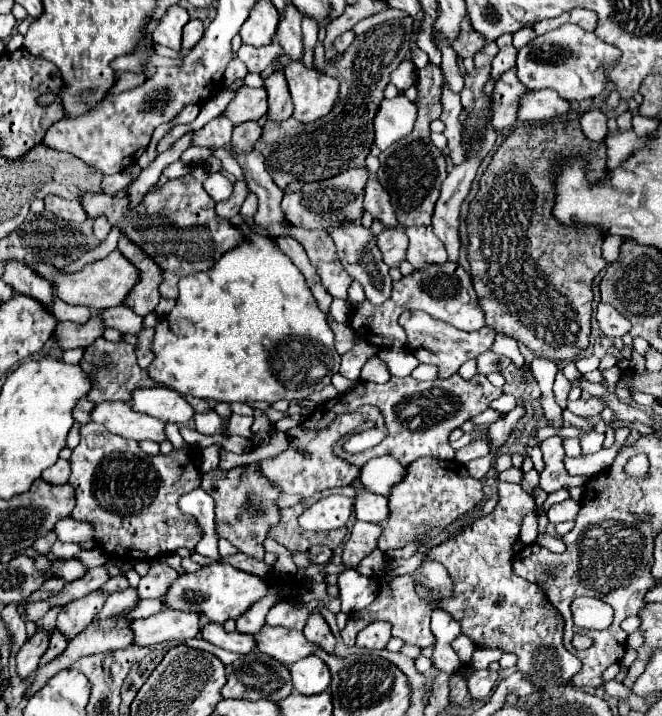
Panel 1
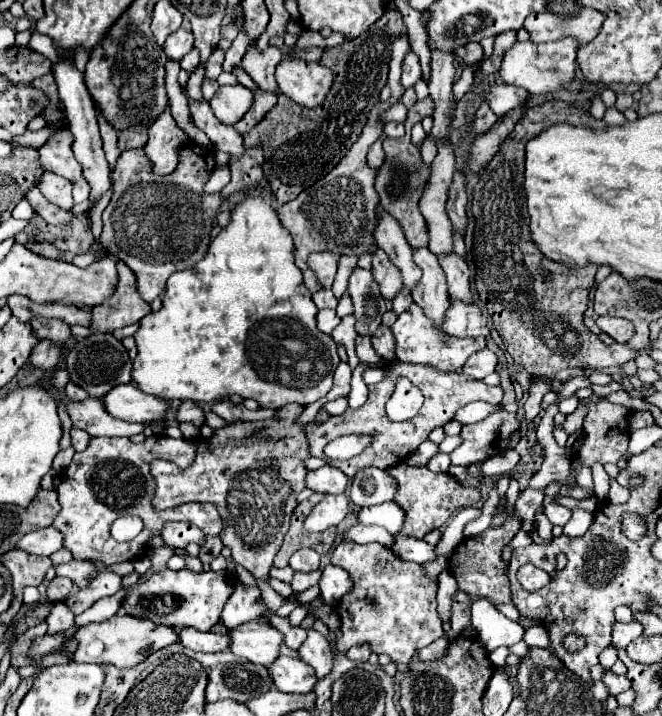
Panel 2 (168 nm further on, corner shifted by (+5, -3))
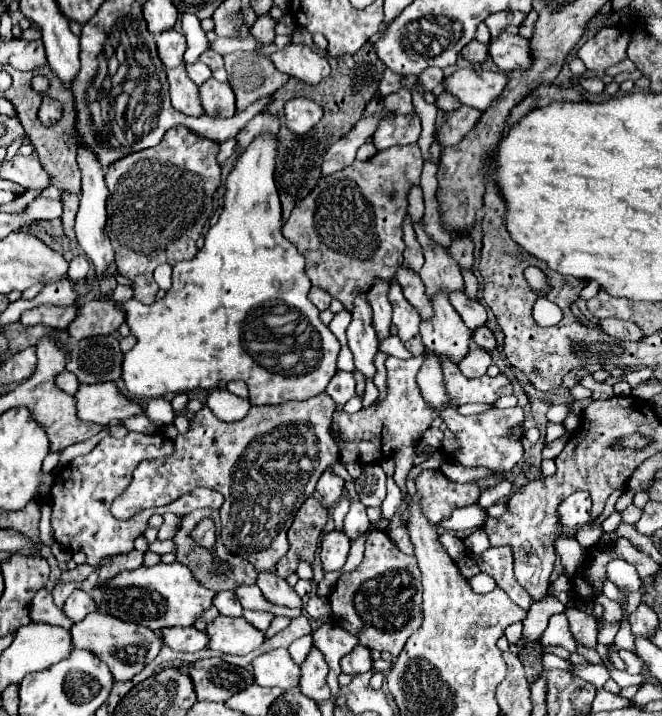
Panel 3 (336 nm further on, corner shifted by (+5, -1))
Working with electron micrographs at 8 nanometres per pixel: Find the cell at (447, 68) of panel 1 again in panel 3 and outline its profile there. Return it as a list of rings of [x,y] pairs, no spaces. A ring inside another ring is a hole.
[[[412,187],[408,193],[408,217],[412,223],[418,223],[424,215],[423,193],[420,187]]]

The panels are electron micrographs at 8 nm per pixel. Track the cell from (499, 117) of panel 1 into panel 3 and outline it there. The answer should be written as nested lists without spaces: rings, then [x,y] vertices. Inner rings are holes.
[[[460,105],[454,111],[446,111],[444,113],[444,123],[436,133],[436,141],[442,147],[450,147],[456,145],[478,121],[482,113],[478,109],[470,109],[466,105]]]

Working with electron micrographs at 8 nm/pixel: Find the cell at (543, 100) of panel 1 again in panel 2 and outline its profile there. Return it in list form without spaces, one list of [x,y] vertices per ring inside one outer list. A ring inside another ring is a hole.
[[[500,83],[500,85],[492,85],[490,91],[484,95],[484,99],[490,103],[492,111],[502,117],[506,113],[510,113],[512,109],[528,103],[530,99],[530,93],[522,87],[514,87],[514,85],[506,85],[506,83]]]

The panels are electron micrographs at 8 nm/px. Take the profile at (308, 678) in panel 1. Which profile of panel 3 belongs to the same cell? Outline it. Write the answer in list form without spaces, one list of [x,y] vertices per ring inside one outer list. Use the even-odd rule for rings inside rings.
[[[272,649],[252,661],[252,675],[260,687],[280,687],[288,691],[298,687],[300,667],[292,661],[288,649]]]

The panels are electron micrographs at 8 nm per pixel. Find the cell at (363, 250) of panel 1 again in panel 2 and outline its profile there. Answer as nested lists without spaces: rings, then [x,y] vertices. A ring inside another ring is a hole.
[[[354,267],[348,279],[348,293],[354,301],[354,317],[358,335],[374,335],[382,323],[382,315],[386,311],[386,303],[382,301],[382,293],[378,291],[378,283],[374,283],[372,271]]]

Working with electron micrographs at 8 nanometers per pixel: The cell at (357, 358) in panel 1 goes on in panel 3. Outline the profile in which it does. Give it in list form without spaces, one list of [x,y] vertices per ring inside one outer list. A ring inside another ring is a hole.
[[[338,371],[338,373],[332,377],[332,381],[328,383],[326,393],[328,393],[338,405],[344,405],[348,399],[352,399],[352,397],[356,395],[354,375],[352,375],[352,373],[346,373],[346,371]]]

